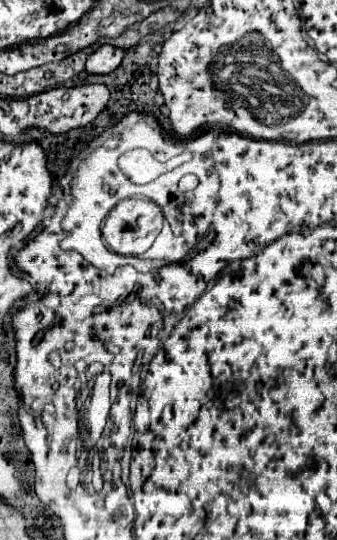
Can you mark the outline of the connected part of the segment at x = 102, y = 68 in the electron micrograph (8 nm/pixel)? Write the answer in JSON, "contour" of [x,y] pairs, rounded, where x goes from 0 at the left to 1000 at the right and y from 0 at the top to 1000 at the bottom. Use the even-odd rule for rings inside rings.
{"contour":[[[300,81],[276,100],[264,100],[252,130],[264,137],[323,137],[359,119],[365,104],[371,104],[365,89],[347,89],[329,81]]]}

